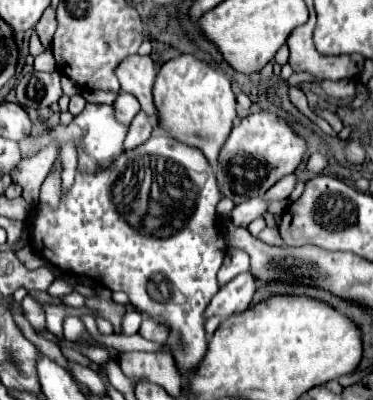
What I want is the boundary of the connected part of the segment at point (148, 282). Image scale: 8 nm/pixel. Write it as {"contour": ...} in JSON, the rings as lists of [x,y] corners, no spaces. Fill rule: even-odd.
{"contour":[[[153,134],[145,144],[119,156],[119,170],[109,166],[93,174],[79,172],[75,176],[75,184],[61,192],[59,206],[37,202],[31,212],[31,242],[35,244],[33,250],[55,268],[95,280],[113,292],[123,290],[127,292],[133,308],[153,320],[161,320],[169,328],[165,346],[169,348],[179,374],[187,382],[207,352],[205,308],[219,290],[217,272],[227,248],[225,236],[219,232],[219,200],[221,190],[203,152],[169,134]],[[155,184],[161,194],[159,200],[151,196]]]}

